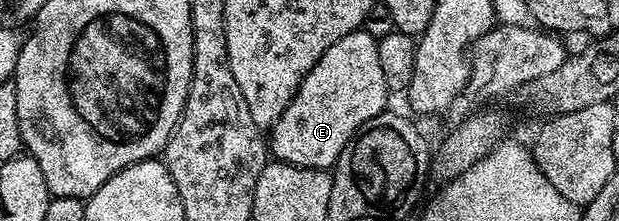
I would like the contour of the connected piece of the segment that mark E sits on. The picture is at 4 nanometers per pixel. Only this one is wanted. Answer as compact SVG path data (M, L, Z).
M360 28L351 35L343 35L343 39L331 43L331 47L323 51L323 59L311 67L287 111L283 111L268 130L267 149L276 160L304 169L332 170L343 147L347 147L363 123L386 112L388 105L385 104L391 91L383 80L379 64L378 38L365 32Z

